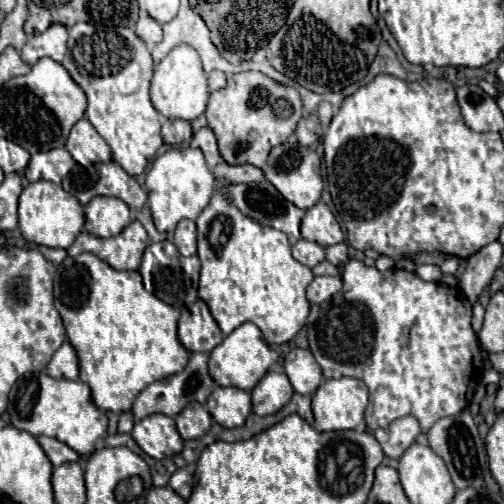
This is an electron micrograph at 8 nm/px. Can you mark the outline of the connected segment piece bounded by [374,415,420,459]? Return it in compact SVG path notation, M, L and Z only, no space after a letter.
M412 415L392 421L384 433L382 429L374 431L374 437L382 445L384 453L392 459L398 459L416 441L418 435L420 435L420 425L416 423L416 419L412 419Z

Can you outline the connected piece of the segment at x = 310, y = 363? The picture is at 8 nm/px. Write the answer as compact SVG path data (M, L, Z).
M292 349L284 359L284 371L296 393L312 395L322 383L322 369L310 349Z

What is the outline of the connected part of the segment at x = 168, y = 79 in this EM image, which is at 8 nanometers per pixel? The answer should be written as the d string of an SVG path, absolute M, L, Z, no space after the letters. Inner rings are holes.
M178 45L174 47L160 63L154 67L154 77L150 85L150 99L164 117L168 119L184 119L194 121L200 117L208 103L208 83L206 73L200 63L200 55L190 45Z

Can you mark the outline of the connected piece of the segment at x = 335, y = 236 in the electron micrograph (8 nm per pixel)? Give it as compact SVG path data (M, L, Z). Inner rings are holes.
M316 203L312 209L306 211L300 231L306 241L320 243L322 247L336 245L336 243L344 241L338 221L334 219L334 215L330 213L330 209L324 203Z

